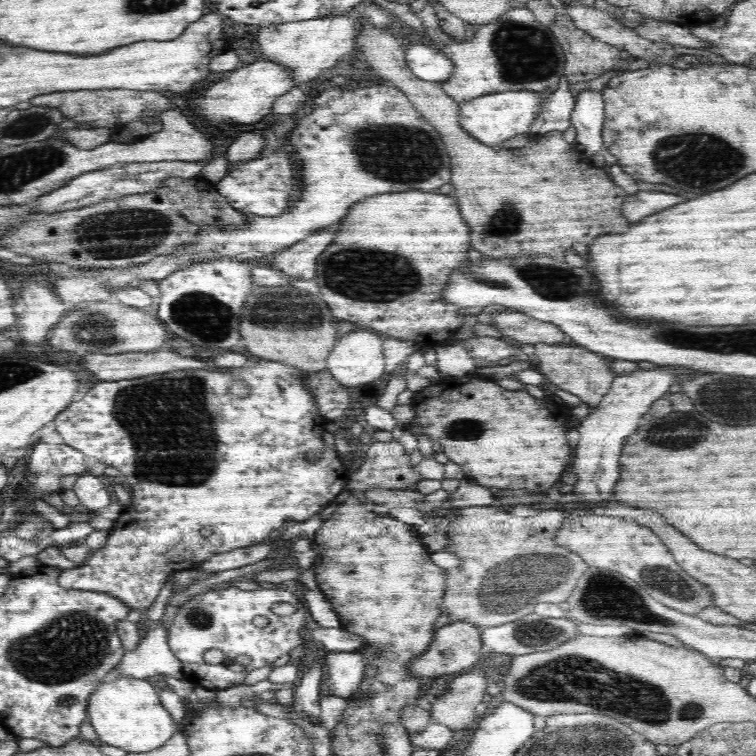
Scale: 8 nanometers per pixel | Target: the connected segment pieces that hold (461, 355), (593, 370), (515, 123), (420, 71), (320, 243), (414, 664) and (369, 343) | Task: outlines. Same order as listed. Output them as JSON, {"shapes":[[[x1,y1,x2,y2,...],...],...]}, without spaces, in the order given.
{"shapes":[[[438,341,433,347,437,356,438,371,447,379,464,377,466,374,474,375,474,371,478,368,475,366,474,358,460,342,450,345]],[[538,342,534,344,534,348,536,358,540,361,535,368,543,373,551,385,580,397,581,402,590,407,590,411,601,403,604,395,610,390,615,373,610,371,602,355,576,344,559,346]],[[512,90,478,96,468,102,462,101,460,103,460,125,478,142,494,147,516,134,527,133,529,127,542,114,542,106,544,106,546,97,528,90]],[[420,41,405,50,405,61,416,78,426,82,442,83,453,71,451,58,429,41]],[[318,230,310,234,306,240,294,243,292,246,277,252,276,266,280,266,287,276,296,276,304,280,312,280,316,274,316,262,334,240,338,230]],[[458,620,458,622,450,622,445,627,438,629,434,634,432,646,419,657,414,657,407,666,409,674,413,676,441,676,471,668,477,660,486,652,484,643,482,643,482,633,478,627,466,622]],[[356,330,340,336,326,357,327,370,342,385,348,388,368,385,376,378,386,377,386,362,383,353,383,338,374,332]]]}

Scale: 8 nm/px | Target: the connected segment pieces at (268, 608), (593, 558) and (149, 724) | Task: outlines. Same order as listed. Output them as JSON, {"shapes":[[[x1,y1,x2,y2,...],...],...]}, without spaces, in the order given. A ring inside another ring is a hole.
{"shapes":[[[228,587,226,590,211,590,190,598,171,620,169,639,170,650,180,659,183,678,195,687,219,691,243,684,245,676,255,668,262,668,274,662,280,656,290,653,293,648,303,645,301,629,306,624,309,611,305,602,293,594,292,589,262,588,260,590,240,590],[276,603,288,603,296,607,296,612,289,616,279,616,272,612],[256,616,265,616,269,623,266,628,257,628,252,620],[221,650,224,660,219,664,204,661,204,652],[240,654,250,656,251,662,246,667,235,666,234,659]],[[569,516,562,522,554,538,556,544,566,547,584,559,589,566,612,571,638,584,653,599,668,608,686,615,698,615,713,605,708,587,679,568,674,555,662,540,650,530,630,520,612,516]],[[115,675,102,680,90,695,87,719,99,736,98,742,117,746,128,753,153,751,169,741,172,735,178,734,181,724,172,720,148,679]]]}

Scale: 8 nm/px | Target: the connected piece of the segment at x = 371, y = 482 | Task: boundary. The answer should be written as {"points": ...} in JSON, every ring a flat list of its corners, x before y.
{"points":[[393,440,371,443,360,468,350,473,345,488,365,491,374,487,389,489,415,488,423,480,416,465,411,465,410,454]]}

